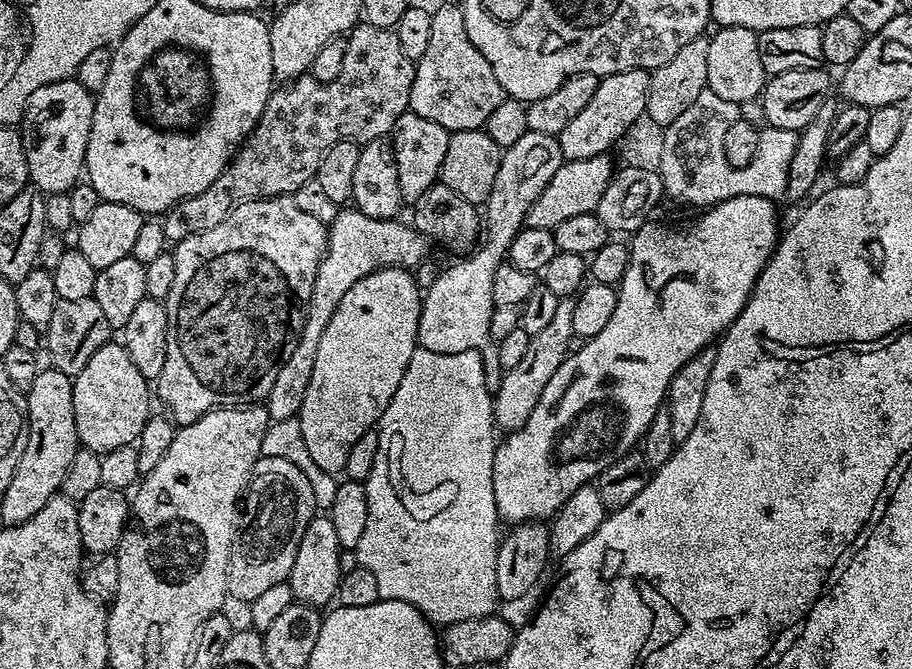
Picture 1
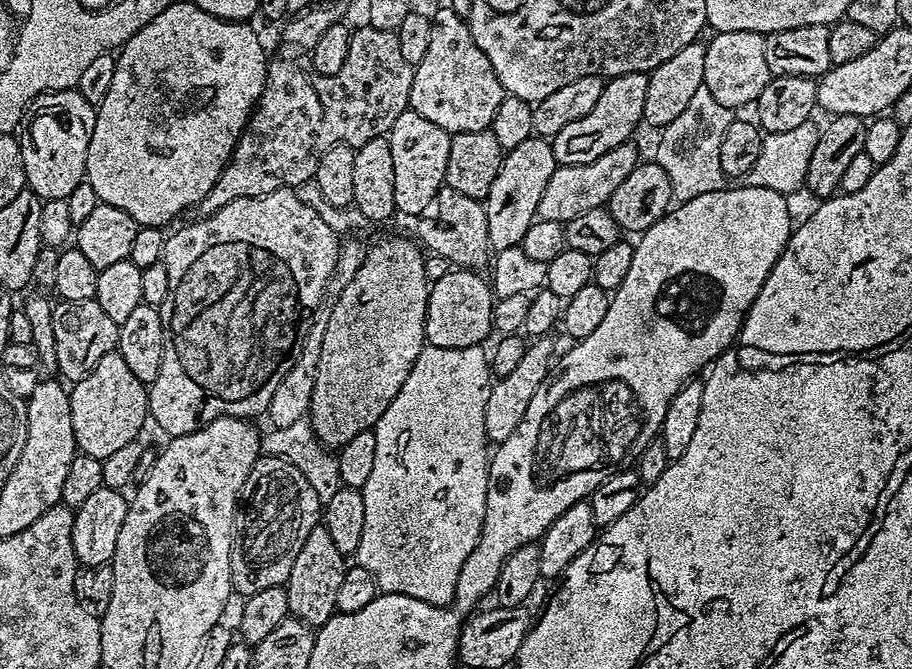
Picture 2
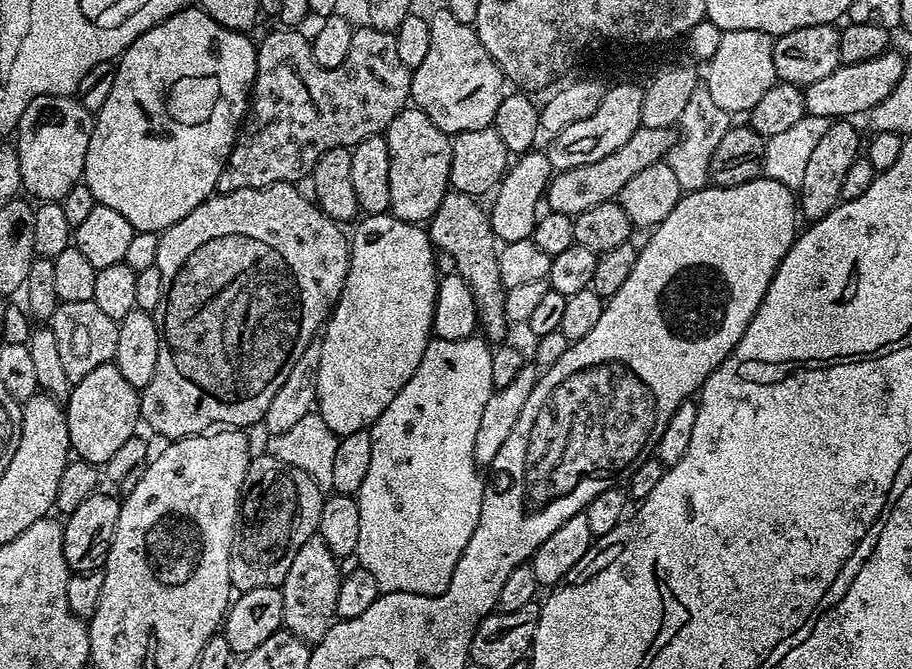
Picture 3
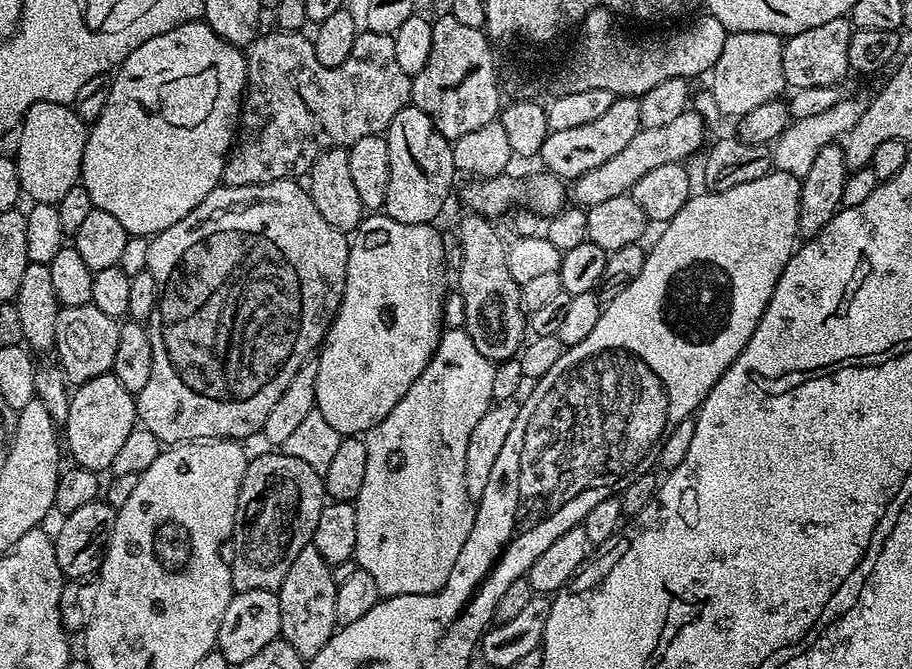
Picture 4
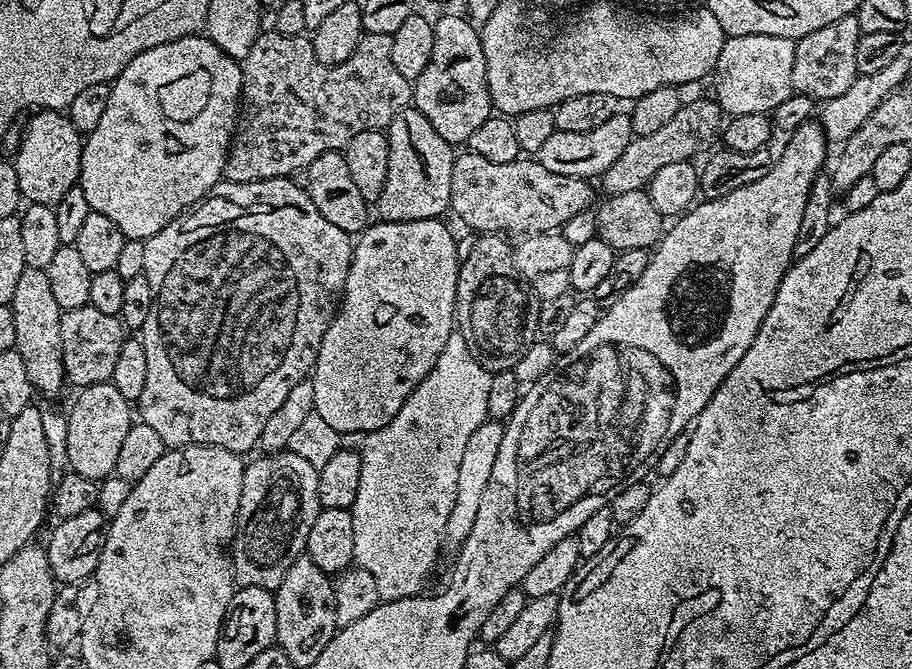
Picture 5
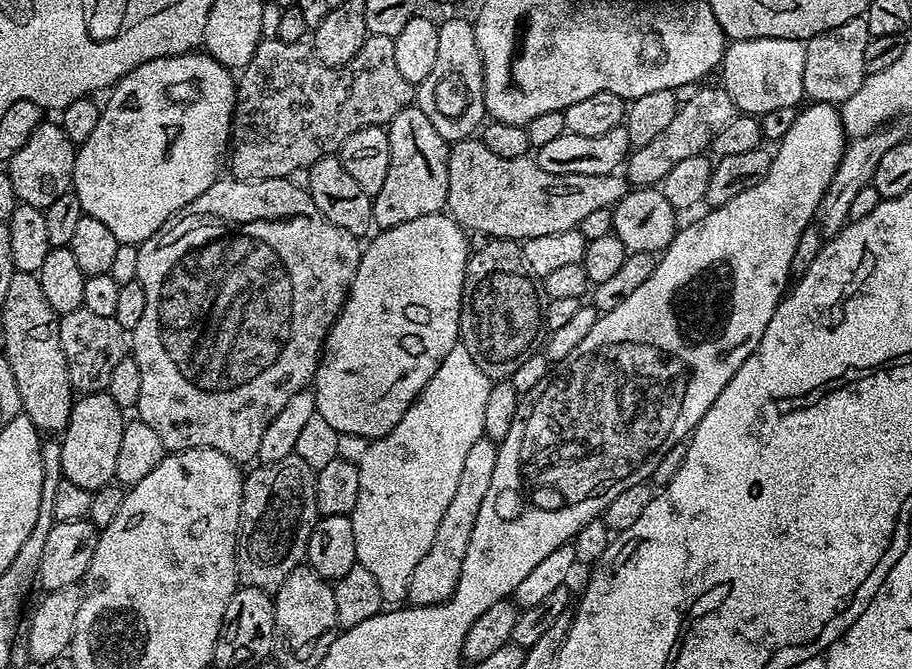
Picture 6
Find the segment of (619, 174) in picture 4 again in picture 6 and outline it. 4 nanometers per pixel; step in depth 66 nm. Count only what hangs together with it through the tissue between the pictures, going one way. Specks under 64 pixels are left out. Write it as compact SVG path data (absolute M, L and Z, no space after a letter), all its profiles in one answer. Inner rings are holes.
M722 86L716 88L697 87L692 97L688 101L681 103L676 109L674 119L658 134L651 142L646 142L646 146L632 148L626 161L626 179L632 186L656 186L661 180L682 162L682 158L701 155L711 145L714 134L726 126L738 115L734 102L730 94Z

